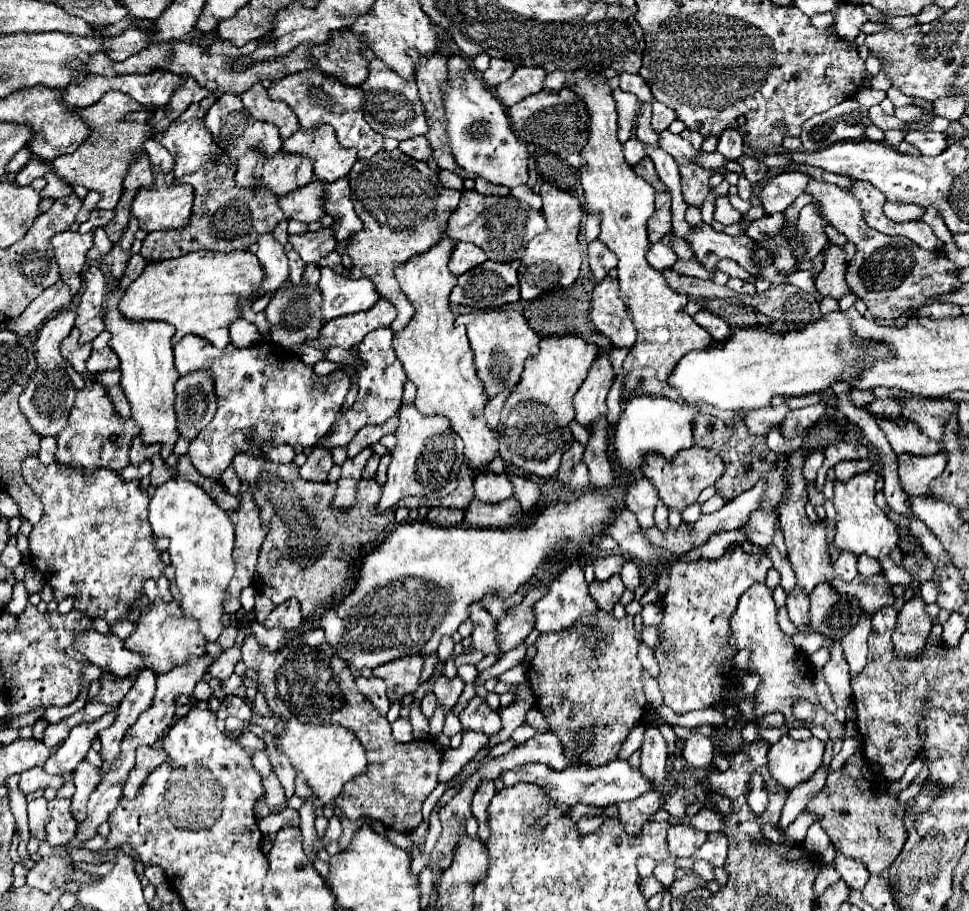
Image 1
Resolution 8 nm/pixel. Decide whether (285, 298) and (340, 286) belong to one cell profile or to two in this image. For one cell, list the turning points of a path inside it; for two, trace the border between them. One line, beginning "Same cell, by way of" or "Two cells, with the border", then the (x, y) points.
Two cells, with the border (319, 266), (321, 277), (317, 286), (320, 288), (321, 298), (323, 298), (321, 308), (323, 311), (323, 318), (325, 322)

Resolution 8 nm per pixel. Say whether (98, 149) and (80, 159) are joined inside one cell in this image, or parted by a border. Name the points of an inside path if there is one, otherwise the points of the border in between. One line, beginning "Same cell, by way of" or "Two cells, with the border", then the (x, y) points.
Same cell, by way of (91, 160)

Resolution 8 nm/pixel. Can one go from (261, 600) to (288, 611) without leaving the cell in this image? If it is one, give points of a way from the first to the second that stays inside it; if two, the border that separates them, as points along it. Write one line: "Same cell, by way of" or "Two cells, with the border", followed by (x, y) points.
Two cells, with the border (264, 624), (266, 622), (267, 616), (274, 610), (275, 606)

